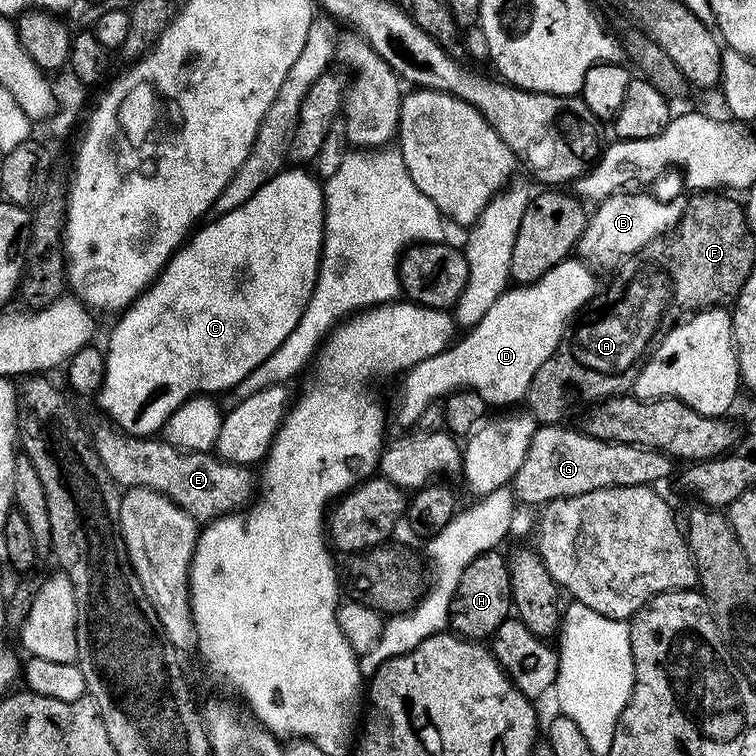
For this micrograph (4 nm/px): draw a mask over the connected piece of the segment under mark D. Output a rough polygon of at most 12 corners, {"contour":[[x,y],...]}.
{"contour":[[569,258],[403,373],[412,424],[454,392],[516,404],[596,292]]}

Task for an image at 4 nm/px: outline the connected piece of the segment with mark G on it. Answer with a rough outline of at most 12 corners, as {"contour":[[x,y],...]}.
{"contour":[[539,425],[519,503],[655,485],[673,457]]}

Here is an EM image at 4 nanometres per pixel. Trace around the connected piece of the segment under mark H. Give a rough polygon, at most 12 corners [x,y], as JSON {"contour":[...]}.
{"contour":[[508,561],[466,566],[449,608],[455,635],[484,642],[514,608]]}

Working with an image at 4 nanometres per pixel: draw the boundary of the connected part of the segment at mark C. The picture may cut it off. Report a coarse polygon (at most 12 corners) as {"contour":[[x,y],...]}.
{"contour":[[285,167],[197,227],[108,336],[98,393],[155,437],[298,326],[324,190]]}

